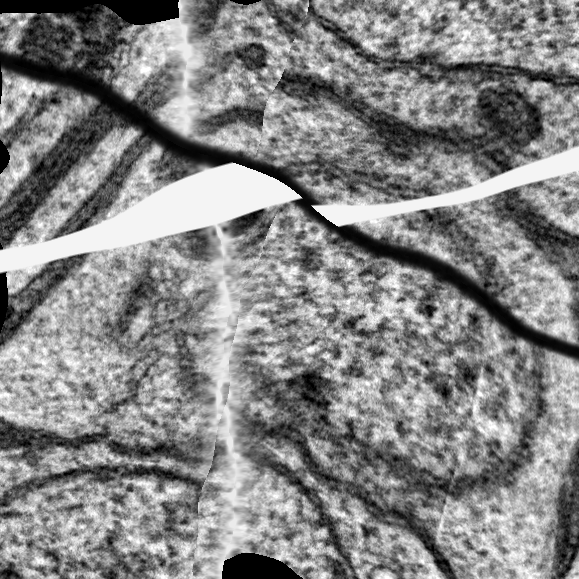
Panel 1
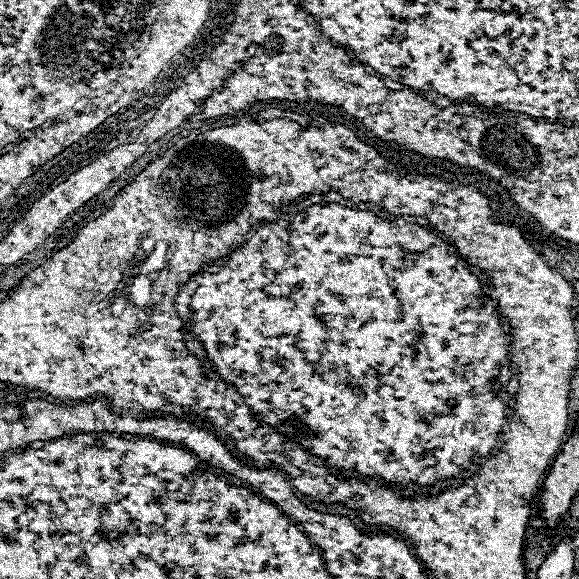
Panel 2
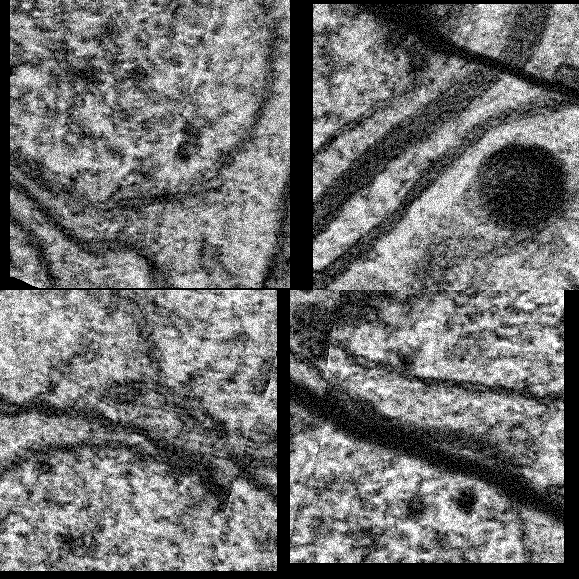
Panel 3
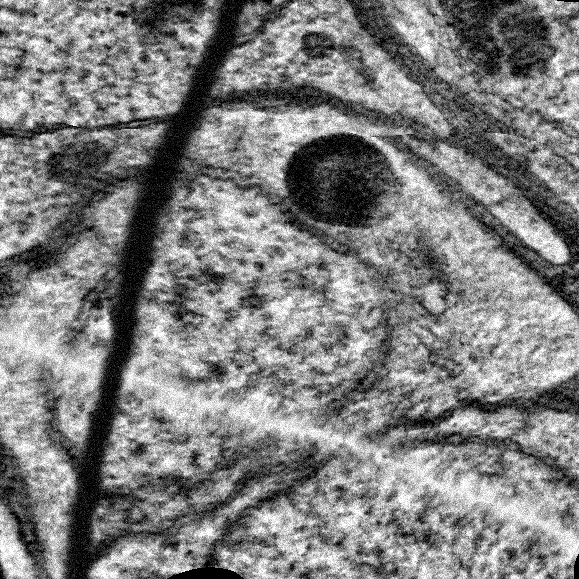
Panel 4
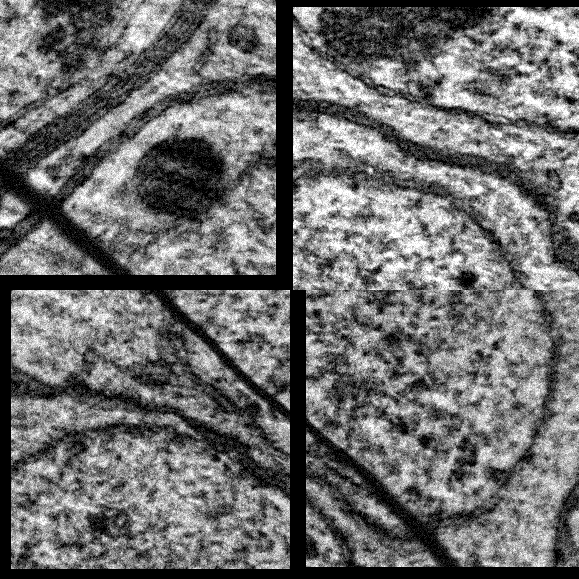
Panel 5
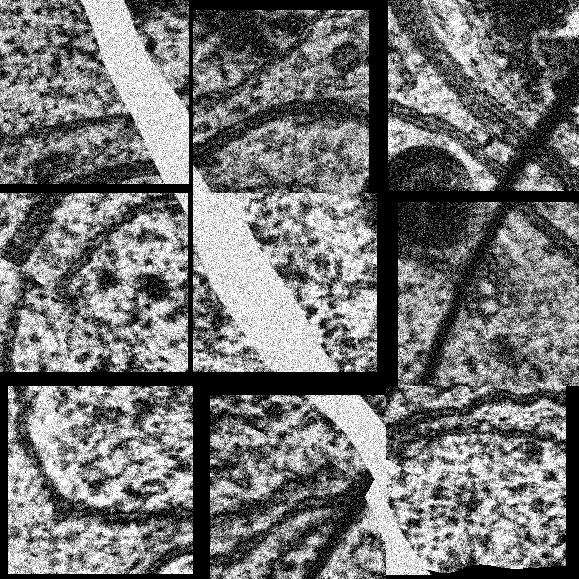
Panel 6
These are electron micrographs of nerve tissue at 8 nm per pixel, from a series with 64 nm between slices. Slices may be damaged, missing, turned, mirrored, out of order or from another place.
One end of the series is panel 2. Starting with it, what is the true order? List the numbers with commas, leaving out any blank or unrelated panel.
2, 1, 4, 6, 3, 5

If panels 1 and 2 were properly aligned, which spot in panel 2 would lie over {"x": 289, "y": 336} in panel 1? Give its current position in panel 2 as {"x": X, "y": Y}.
{"x": 274, "y": 380}

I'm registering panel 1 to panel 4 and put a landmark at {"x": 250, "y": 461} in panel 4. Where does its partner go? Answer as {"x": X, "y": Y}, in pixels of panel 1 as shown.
{"x": 298, "y": 430}

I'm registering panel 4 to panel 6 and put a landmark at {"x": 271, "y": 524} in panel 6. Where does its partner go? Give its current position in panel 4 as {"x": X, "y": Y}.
{"x": 217, "y": 506}

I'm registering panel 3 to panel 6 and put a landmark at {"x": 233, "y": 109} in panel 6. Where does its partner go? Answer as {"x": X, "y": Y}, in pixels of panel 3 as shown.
{"x": 354, "y": 381}

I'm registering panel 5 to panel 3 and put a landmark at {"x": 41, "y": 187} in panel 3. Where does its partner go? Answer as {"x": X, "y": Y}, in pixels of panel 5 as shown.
{"x": 343, "y": 477}

